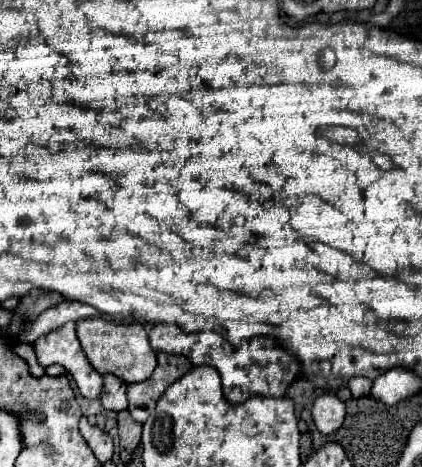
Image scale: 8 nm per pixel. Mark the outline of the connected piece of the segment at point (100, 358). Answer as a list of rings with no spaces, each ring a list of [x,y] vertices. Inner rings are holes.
[[[85,318],[77,322],[77,338],[99,374],[115,374],[125,382],[141,382],[155,370],[155,350],[149,346],[143,324],[119,324],[107,318]]]

